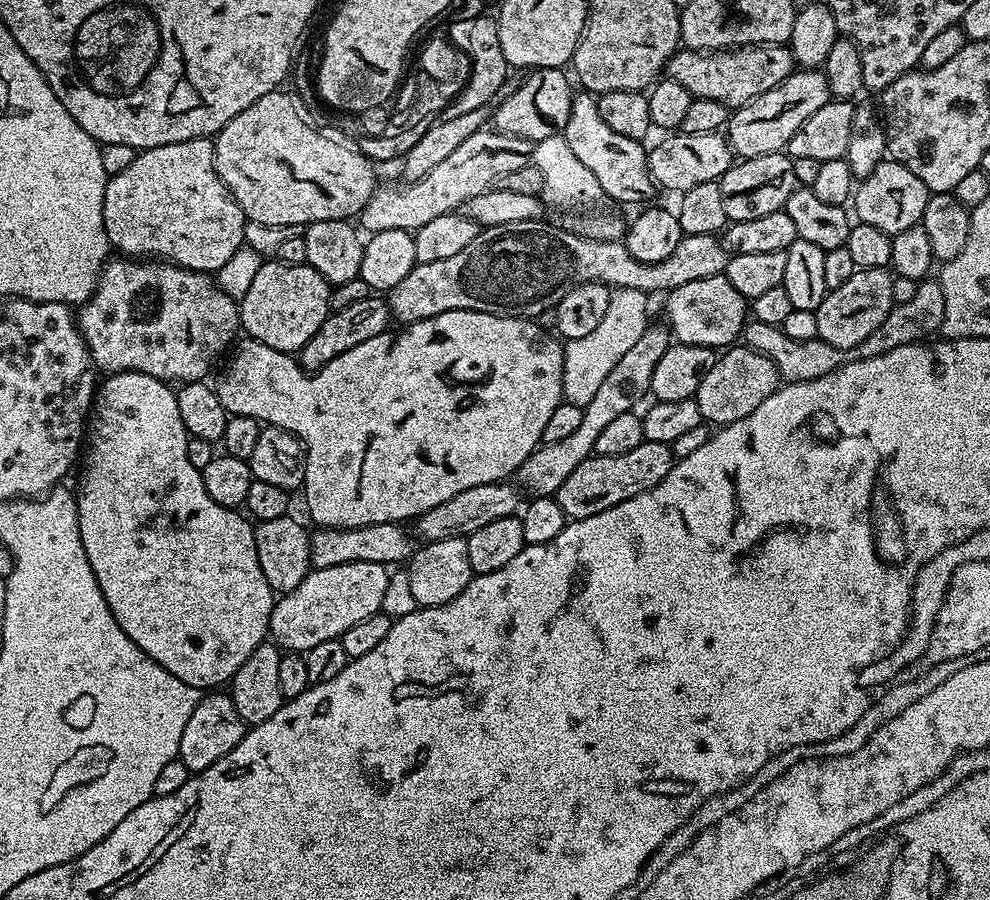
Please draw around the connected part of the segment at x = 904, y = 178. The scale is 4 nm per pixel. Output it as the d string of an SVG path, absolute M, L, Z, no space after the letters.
M885 158L855 185L850 204L851 207L856 207L855 219L859 223L874 226L887 236L893 237L902 230L917 227L923 221L929 195L928 187L924 185L922 178L906 170L906 166L896 160Z

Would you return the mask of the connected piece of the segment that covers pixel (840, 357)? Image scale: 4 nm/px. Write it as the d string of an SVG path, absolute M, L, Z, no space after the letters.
M925 278L917 283L914 298L910 298L910 302L902 302L892 307L886 322L882 322L880 329L874 334L870 334L870 338L866 338L866 342L858 342L858 346L853 348L830 346L830 342L819 338L810 342L794 342L794 338L786 338L783 327L753 319L749 319L745 323L742 340L747 347L768 356L770 362L774 362L781 381L790 384L814 382L814 378L822 378L822 374L830 374L850 362L874 358L878 354L886 354L898 346L924 342L935 337L940 331L945 314L946 298L942 294L939 279Z

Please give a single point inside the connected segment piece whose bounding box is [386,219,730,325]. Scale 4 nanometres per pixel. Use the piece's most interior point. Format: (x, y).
(523, 269)

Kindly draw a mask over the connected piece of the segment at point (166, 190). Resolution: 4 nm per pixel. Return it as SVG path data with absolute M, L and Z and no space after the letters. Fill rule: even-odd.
M205 138L202 140L174 142L170 146L145 148L137 151L134 162L130 162L130 166L126 166L126 170L109 176L106 194L102 202L102 218L104 219L104 229L108 235L109 245L115 251L116 248L120 251L117 253L139 254L144 258L159 258L161 261L169 264L175 264L178 268L188 268L191 272L207 272L209 274L219 273L220 268L226 266L226 262L230 262L230 257L233 256L234 250L238 250L245 243L244 227L246 227L246 221L244 219L244 211L241 210L236 199L231 196L228 188L218 178L216 167L214 166L214 150L212 149L212 145L213 141Z

